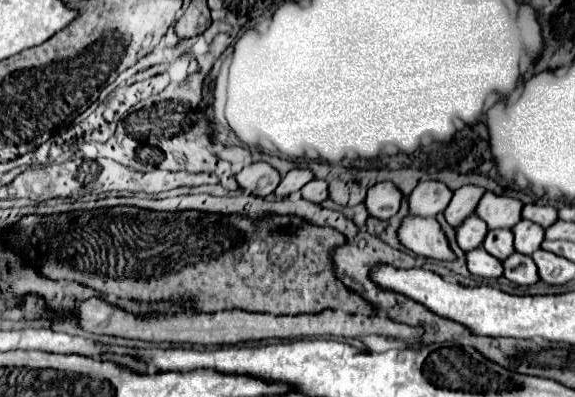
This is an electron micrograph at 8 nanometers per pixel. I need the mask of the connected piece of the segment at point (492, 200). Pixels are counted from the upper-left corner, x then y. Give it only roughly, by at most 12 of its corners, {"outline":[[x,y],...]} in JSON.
{"outline":[[484,192],[476,206],[490,230],[520,222],[522,202]]}

